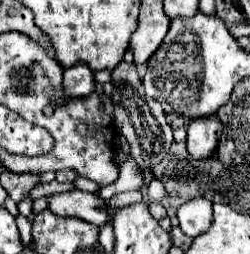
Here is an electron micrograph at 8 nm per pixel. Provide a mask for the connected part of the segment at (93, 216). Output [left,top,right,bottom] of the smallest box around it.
[48,189,112,227]

